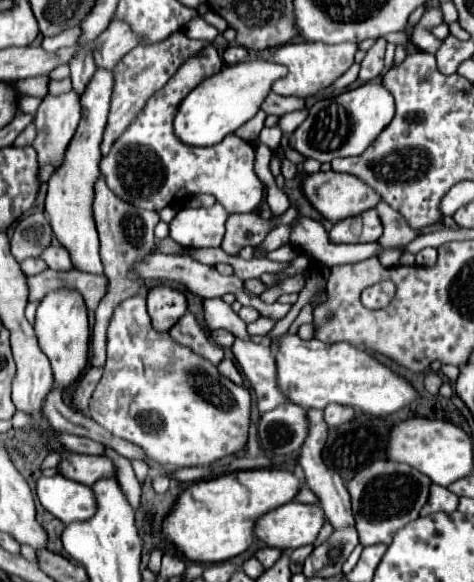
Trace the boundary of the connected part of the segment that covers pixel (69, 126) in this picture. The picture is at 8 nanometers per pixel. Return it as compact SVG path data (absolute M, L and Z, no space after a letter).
M75 89L51 95L47 93L35 113L35 127L37 139L33 147L39 155L39 165L53 163L55 167L61 165L65 155L65 147L73 137L77 123L81 117L81 103L79 93Z

